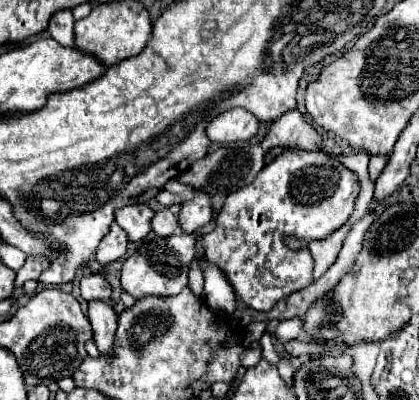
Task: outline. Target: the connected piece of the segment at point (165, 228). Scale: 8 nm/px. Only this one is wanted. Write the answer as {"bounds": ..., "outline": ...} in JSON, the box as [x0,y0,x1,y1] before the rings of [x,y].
{"bounds":[151,209,179,237],"outline":[[[171,209],[155,211],[155,217],[151,219],[151,229],[155,235],[159,235],[159,237],[173,235],[177,231],[177,227],[179,227],[179,223],[177,223],[177,217],[173,215]]]}

